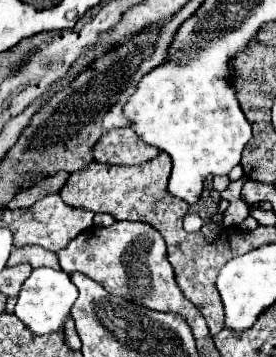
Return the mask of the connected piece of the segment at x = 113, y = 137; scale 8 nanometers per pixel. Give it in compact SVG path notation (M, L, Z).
M131 127L107 131L93 147L95 161L109 165L141 165L157 153L155 147L137 139L137 133Z

